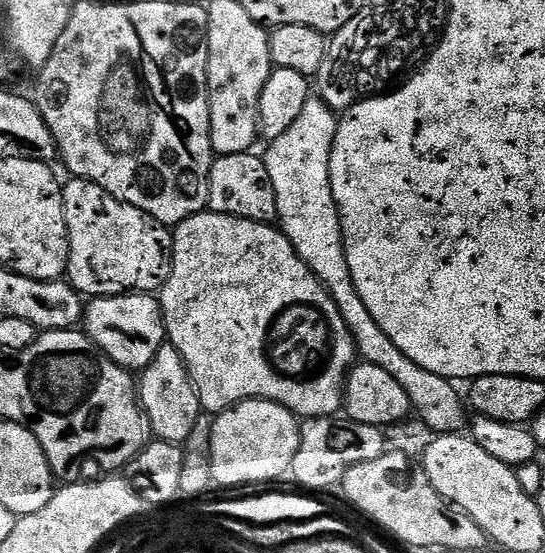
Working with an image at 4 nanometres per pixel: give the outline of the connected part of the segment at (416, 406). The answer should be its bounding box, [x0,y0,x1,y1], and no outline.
[263,96,466,434]

